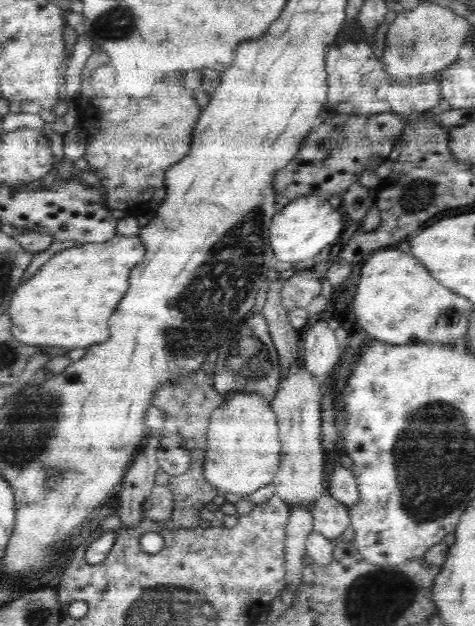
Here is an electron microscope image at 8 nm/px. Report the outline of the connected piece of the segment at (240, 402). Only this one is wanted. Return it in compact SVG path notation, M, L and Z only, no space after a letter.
M235 391L214 411L206 430L204 478L221 493L247 497L272 483L280 462L277 415L265 395Z

